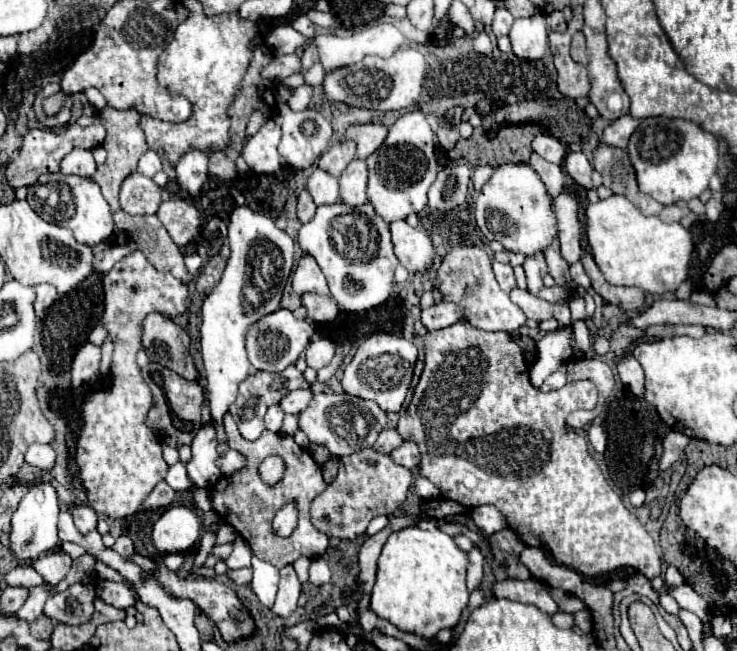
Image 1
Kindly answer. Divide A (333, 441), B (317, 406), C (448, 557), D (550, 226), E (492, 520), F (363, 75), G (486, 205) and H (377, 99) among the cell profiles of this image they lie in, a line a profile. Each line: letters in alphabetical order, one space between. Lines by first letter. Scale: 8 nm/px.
A B
C
D G
E
F H

